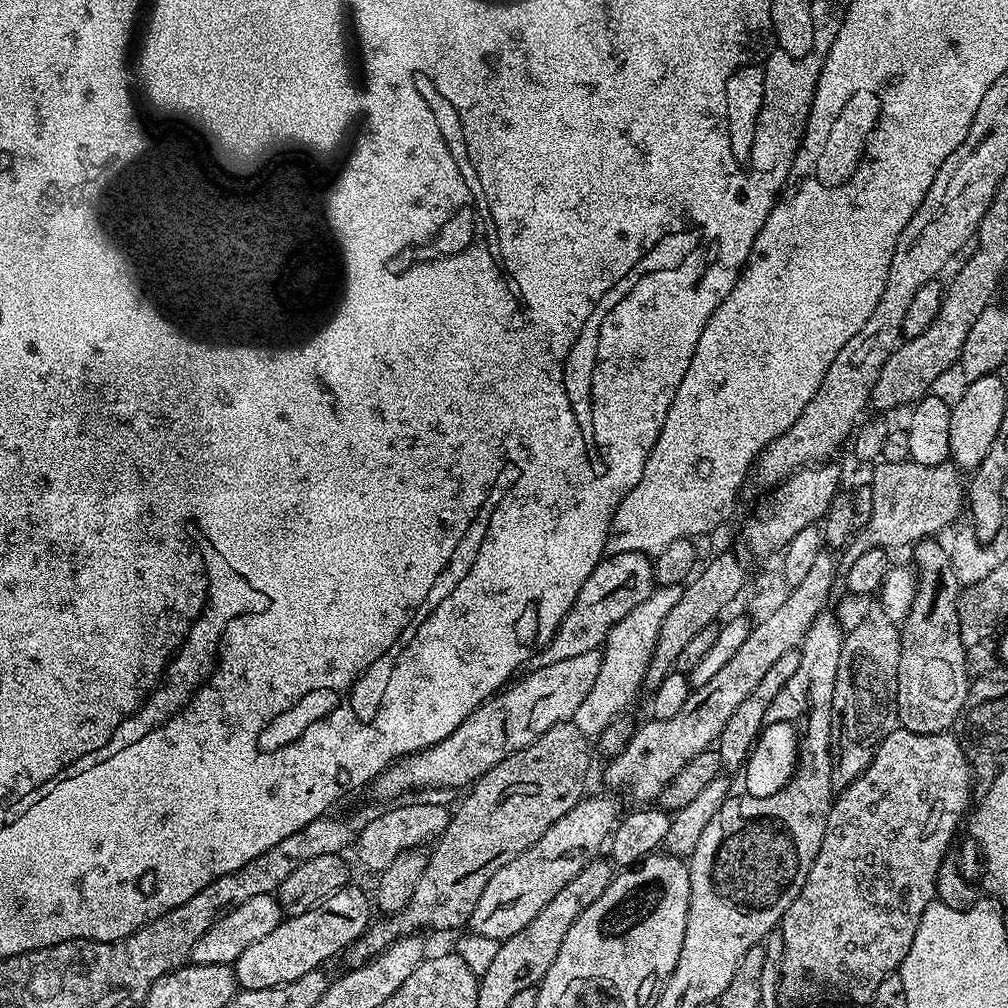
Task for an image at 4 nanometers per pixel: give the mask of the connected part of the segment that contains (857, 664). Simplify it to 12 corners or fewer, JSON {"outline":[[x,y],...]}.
{"outline":[[848,628],[834,678],[832,783],[898,727],[900,629]]}

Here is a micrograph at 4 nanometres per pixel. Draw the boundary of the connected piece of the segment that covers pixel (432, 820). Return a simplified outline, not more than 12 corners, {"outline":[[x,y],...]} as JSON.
{"outline":[[397,803],[356,838],[373,873],[446,830],[444,804]]}

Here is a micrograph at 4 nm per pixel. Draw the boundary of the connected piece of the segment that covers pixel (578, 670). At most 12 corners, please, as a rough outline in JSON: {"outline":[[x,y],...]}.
{"outline":[[599,651],[533,667],[391,764],[380,800],[471,785],[571,721]]}

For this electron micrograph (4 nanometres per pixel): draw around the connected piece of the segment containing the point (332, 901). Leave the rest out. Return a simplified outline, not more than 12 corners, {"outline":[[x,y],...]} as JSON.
{"outline":[[349,886],[281,919],[234,965],[243,990],[300,980],[370,923]]}

